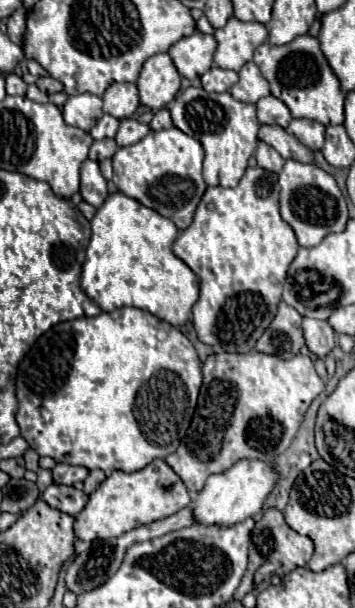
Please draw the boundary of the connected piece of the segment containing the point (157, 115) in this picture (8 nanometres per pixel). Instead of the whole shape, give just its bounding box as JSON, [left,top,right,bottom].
[150,108,172,130]

